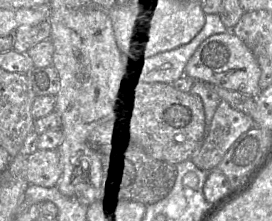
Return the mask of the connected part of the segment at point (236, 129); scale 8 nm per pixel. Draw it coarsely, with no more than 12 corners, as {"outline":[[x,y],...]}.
{"outline":[[221,100],[202,145],[190,159],[216,169],[254,126],[250,115]]}

